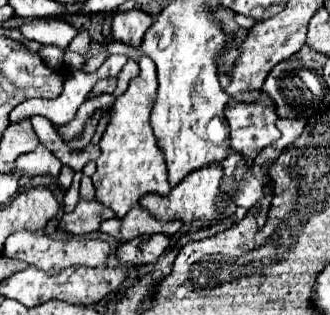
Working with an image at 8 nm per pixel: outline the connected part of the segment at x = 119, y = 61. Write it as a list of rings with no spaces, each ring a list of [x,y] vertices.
[[[111,56],[109,60],[105,60],[101,64],[101,68],[95,72],[95,76],[99,76],[99,78],[115,78],[121,72],[121,68],[125,66],[125,62],[127,62],[127,56]]]

